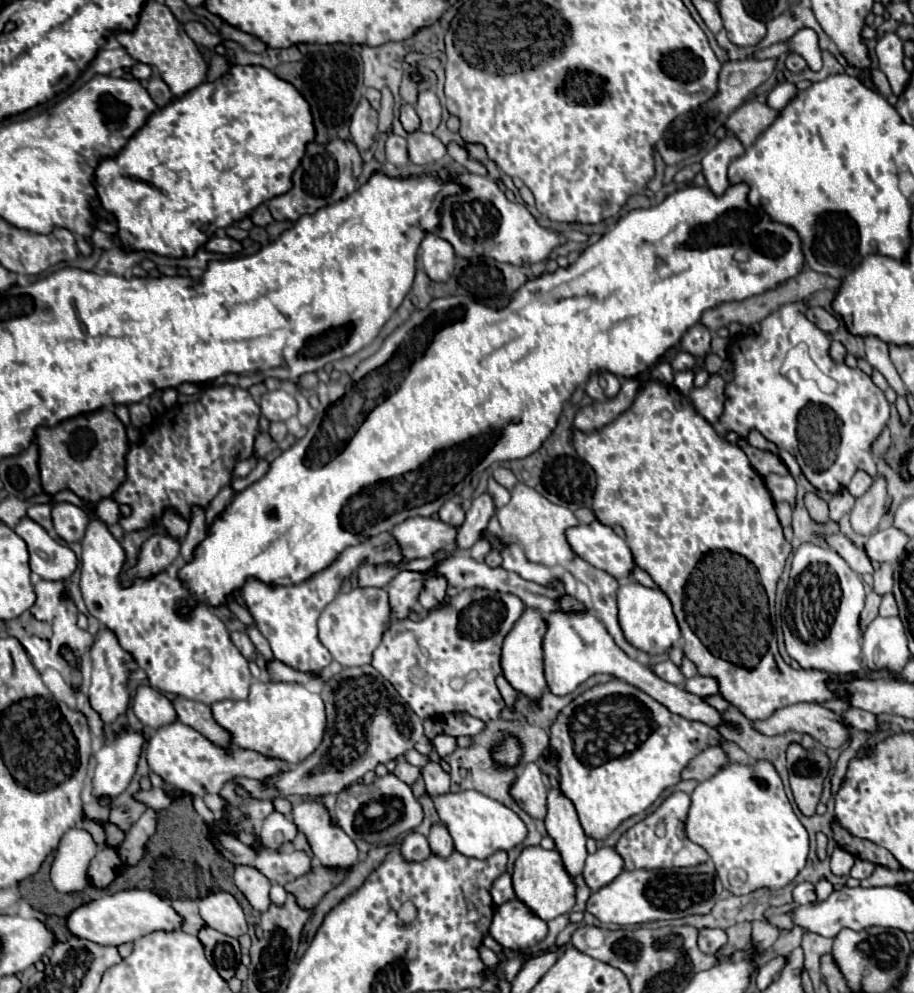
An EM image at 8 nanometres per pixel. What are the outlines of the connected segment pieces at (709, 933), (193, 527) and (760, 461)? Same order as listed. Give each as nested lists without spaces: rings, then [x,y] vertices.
[[[703,928],[699,930],[699,948],[701,952],[705,954],[715,954],[725,942],[727,942],[727,936],[723,930],[709,930],[709,928]]]
[[[193,506],[191,508],[191,516],[189,516],[189,532],[181,542],[181,556],[185,562],[191,560],[193,556],[193,548],[205,538],[205,510],[201,506]]]
[[[745,438],[737,440],[737,446],[747,454],[751,466],[753,466],[761,476],[765,476],[765,474],[769,474],[769,472],[777,472],[777,474],[781,474],[781,476],[789,474],[787,466],[785,466],[777,456],[773,456],[773,452],[761,452],[759,448],[753,448]]]

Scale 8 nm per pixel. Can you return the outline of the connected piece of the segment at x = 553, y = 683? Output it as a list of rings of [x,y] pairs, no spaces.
[[[553,612],[547,616],[547,634],[543,638],[543,656],[545,656],[545,678],[549,692],[555,696],[567,696],[571,694],[579,684],[583,684],[593,674],[613,674],[619,680],[625,680],[633,684],[635,688],[641,688],[645,694],[653,696],[657,702],[667,706],[673,714],[679,714],[687,720],[697,720],[709,726],[715,726],[721,722],[719,712],[705,704],[699,696],[689,694],[683,686],[669,684],[661,680],[653,670],[633,658],[629,658],[617,644],[613,644],[613,638],[609,632],[605,632],[605,626],[593,612],[581,612],[581,614],[563,614]]]

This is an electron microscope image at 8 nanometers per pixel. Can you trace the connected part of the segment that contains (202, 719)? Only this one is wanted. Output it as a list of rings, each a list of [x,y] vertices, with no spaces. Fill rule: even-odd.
[[[179,696],[175,702],[173,702],[175,710],[177,710],[177,716],[183,724],[195,728],[197,732],[201,732],[205,738],[209,738],[211,742],[219,744],[219,746],[231,746],[231,738],[229,738],[229,732],[225,732],[211,716],[211,710],[207,704],[201,704],[201,702],[193,702],[193,700],[187,700],[183,696]]]

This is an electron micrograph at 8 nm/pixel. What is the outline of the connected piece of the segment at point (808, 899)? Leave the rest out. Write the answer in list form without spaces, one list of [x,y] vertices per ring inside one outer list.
[[[809,882],[797,884],[793,888],[793,902],[795,904],[811,904],[811,902],[815,902],[815,886],[809,884]]]

